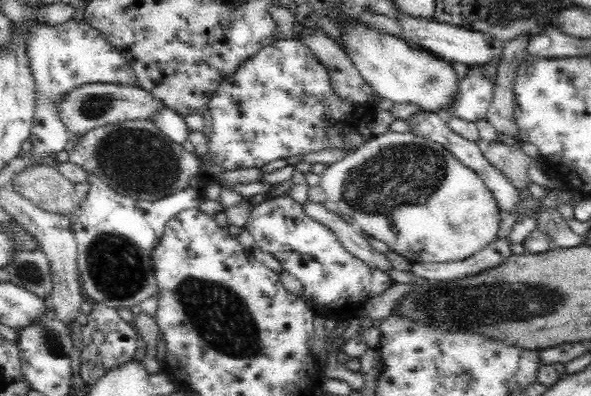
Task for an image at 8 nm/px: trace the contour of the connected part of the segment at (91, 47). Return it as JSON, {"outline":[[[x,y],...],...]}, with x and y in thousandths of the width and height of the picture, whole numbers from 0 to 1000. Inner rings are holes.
{"outline":[[[46,53],[46,63],[52,68],[49,159],[61,210],[58,303],[47,346],[52,371],[46,391],[54,407],[51,422],[63,424],[74,417],[73,407],[76,402],[93,396],[95,386],[103,386],[110,376],[113,356],[117,356],[118,336],[113,331],[113,318],[107,313],[103,293],[100,293],[100,260],[110,250],[113,235],[120,235],[120,227],[147,212],[234,212],[234,205],[228,205],[227,177],[222,174],[218,157],[206,144],[206,136],[181,106],[174,88],[161,73],[154,73],[154,66],[147,58],[117,53],[117,58],[100,63],[100,68],[69,68],[69,63],[59,63],[59,58]]]}

